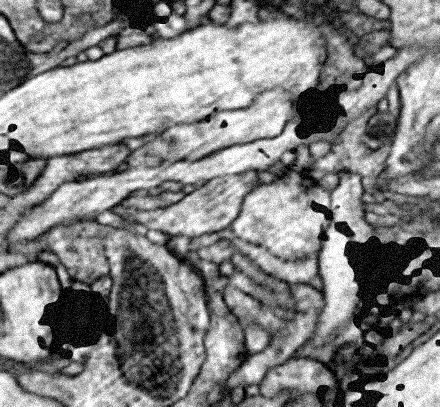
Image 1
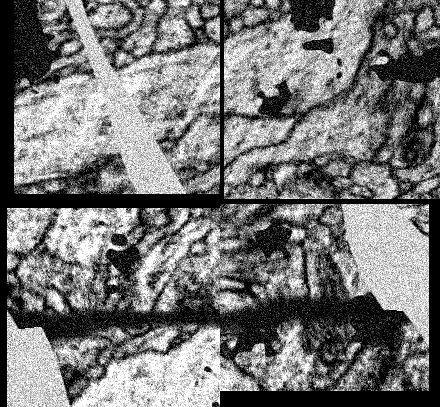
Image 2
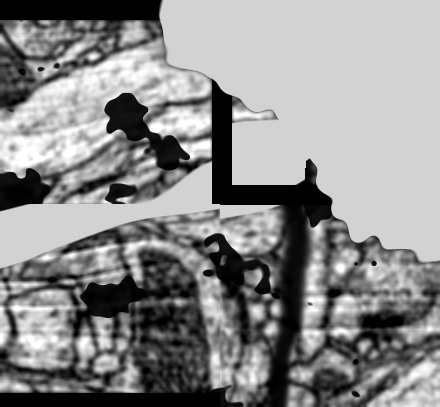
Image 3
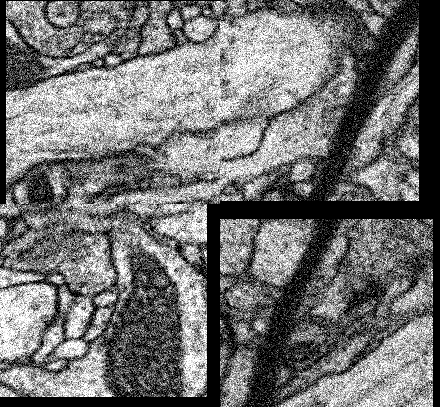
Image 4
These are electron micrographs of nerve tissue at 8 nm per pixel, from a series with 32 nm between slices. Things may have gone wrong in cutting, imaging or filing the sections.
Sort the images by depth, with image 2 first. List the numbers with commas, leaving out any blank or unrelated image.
2, 4, 3, 1

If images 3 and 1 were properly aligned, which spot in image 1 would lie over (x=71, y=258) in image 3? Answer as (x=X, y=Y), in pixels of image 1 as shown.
(x=55, y=236)

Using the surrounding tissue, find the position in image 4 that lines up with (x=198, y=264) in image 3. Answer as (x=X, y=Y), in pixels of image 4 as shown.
(x=181, y=273)

